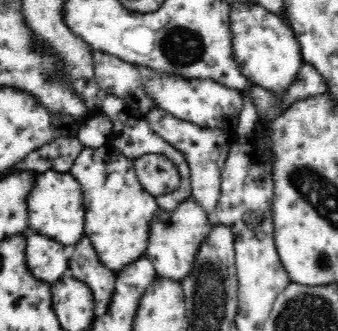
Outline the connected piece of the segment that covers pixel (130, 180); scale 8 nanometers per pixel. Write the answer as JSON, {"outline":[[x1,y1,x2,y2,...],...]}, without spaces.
{"outline":[[112,143,102,147,82,147,70,165,69,173,80,183,85,204,85,232,98,251,100,261,119,271,146,255,150,224,158,212,155,197,146,191,130,157]]}

